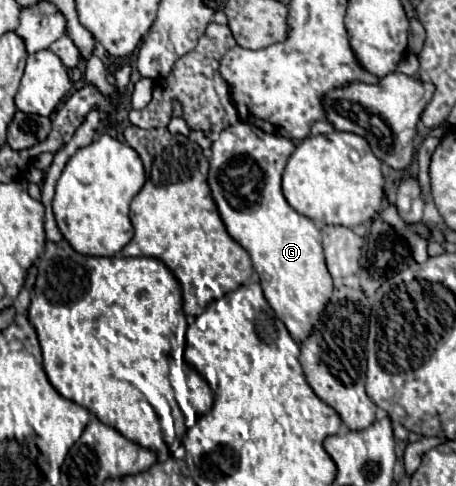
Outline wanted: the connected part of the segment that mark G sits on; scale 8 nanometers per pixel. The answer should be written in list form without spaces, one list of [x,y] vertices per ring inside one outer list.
[[[236,123],[224,129],[220,137],[212,143],[208,185],[228,235],[248,251],[252,265],[260,275],[260,285],[268,305],[274,309],[278,319],[282,319],[282,323],[288,327],[294,341],[300,343],[300,339],[310,335],[314,323],[318,321],[318,315],[322,315],[322,307],[326,307],[326,299],[330,299],[332,277],[326,269],[320,231],[308,217],[296,213],[282,195],[280,179],[294,147],[296,145],[290,139],[268,135],[262,129],[248,123]]]

